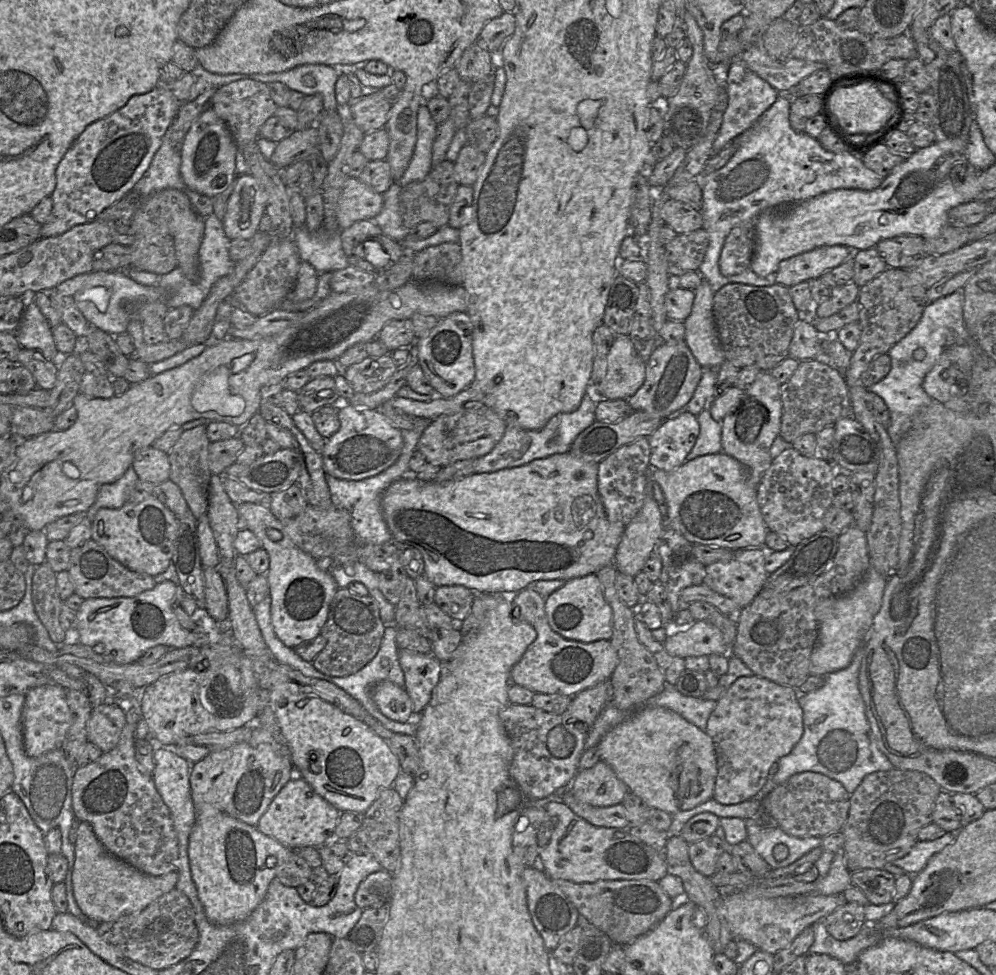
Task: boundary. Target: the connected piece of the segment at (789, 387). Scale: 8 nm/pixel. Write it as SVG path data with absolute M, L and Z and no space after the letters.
M818 360L800 361L791 378L780 386L782 416L780 436L788 443L804 434L816 434L839 419L852 417L850 391L843 371Z

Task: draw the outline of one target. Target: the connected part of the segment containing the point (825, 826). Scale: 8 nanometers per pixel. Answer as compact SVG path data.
M812 771L794 774L776 786L762 800L762 810L785 833L798 837L824 837L842 831L850 808L850 794L845 787L824 774Z

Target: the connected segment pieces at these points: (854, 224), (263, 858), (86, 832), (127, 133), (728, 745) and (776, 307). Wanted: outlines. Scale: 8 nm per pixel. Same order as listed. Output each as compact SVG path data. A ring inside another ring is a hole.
M933 143L916 149L893 168L874 190L837 189L797 203L773 206L761 212L754 219L755 253L750 267L760 277L773 278L782 260L821 246L839 244L852 250L863 250L874 248L884 239L900 235L933 239L949 225L949 210L975 200L979 191L980 171L968 162L965 155L946 152L937 143Z
M223 812L210 817L197 815L189 837L188 858L192 880L207 920L221 926L245 920L264 899L269 883L276 877L280 867L293 856L293 852L261 833L255 826Z
M80 822L74 848L73 895L82 913L97 923L115 921L144 909L174 889L178 881L177 871L162 876L150 876L113 856L98 840L88 822Z
M159 84L145 94L132 96L117 111L88 125L57 166L56 186L50 196L53 200L52 214L48 221L41 226L40 238L58 236L74 226L92 222L105 209L128 194L148 170L181 104L173 93Z
M757 675L739 677L717 701L705 732L711 738L716 754L713 799L723 805L735 805L751 799L766 783L771 765L788 755L803 735L803 710L798 703L796 689Z
M730 283L715 292L713 298L713 316L725 359L740 369L756 367L761 371L770 372L789 357L794 326L801 315L793 304L789 288L777 283L771 286Z

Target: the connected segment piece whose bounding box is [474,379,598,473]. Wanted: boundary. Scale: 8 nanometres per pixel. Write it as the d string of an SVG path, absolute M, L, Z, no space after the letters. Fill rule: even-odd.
M590 379L581 404L574 412L556 414L540 430L524 430L506 424L504 435L494 448L488 454L474 459L474 473L495 472L506 468L519 467L536 459L569 452L576 437L596 421L595 409L597 403L598 398L593 394Z

